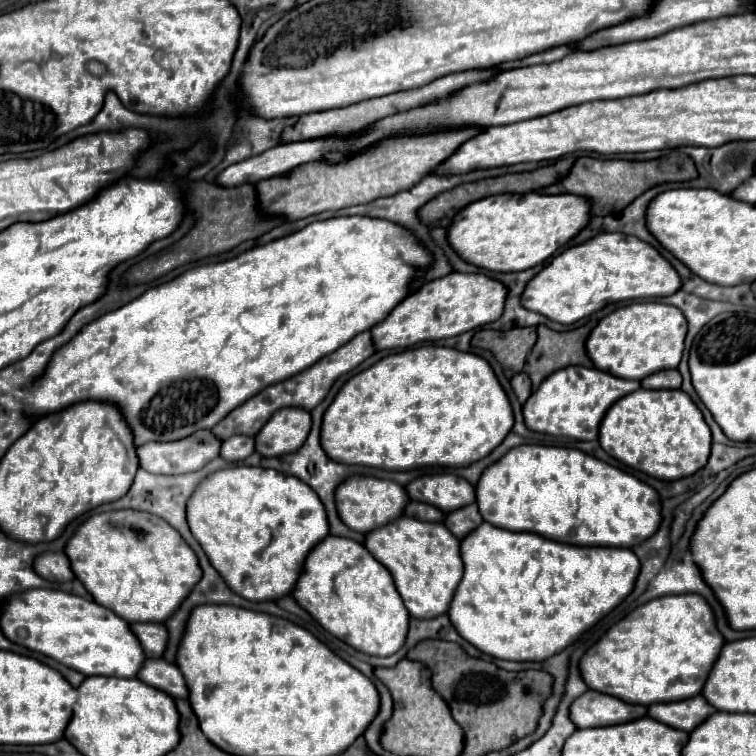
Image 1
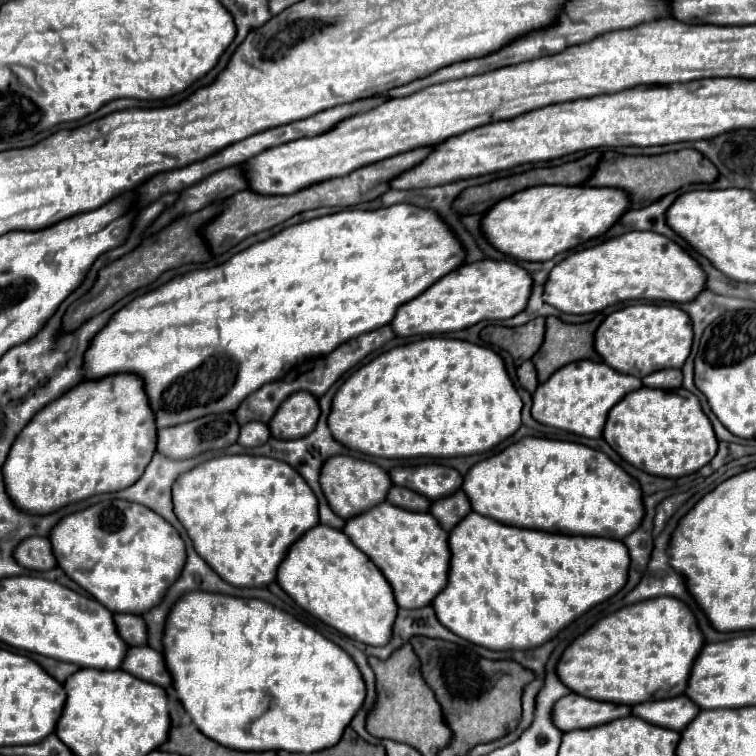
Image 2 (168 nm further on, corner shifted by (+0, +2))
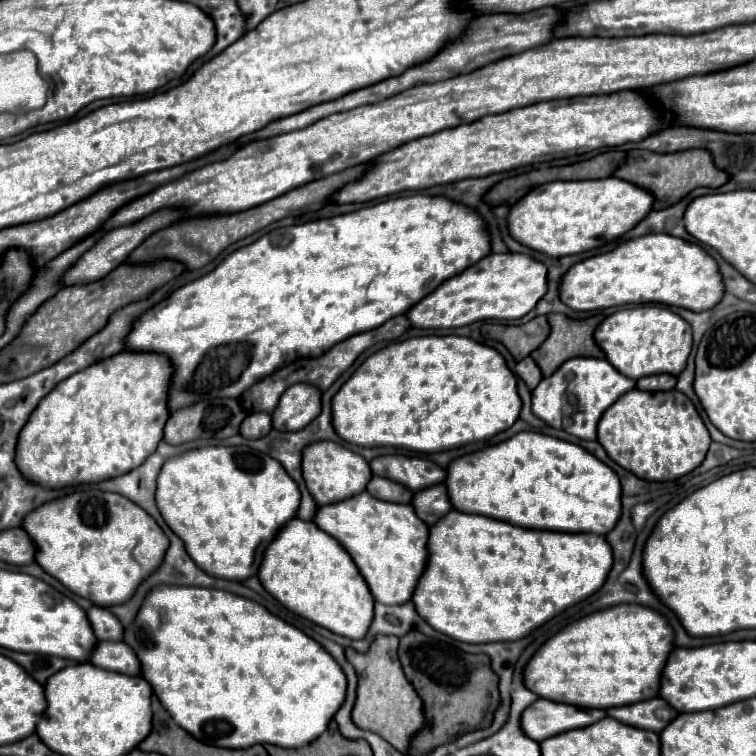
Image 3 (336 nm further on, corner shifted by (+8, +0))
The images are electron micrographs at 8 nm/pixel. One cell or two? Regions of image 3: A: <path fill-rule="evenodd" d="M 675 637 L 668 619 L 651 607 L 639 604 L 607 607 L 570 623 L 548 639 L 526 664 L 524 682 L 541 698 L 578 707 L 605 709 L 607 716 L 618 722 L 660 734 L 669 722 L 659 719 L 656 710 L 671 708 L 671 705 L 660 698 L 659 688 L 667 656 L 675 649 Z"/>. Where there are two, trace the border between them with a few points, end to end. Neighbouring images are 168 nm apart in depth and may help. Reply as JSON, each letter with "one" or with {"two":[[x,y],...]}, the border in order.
{"A":{"two":[[659,696],[629,704],[611,706],[607,710]]}}

